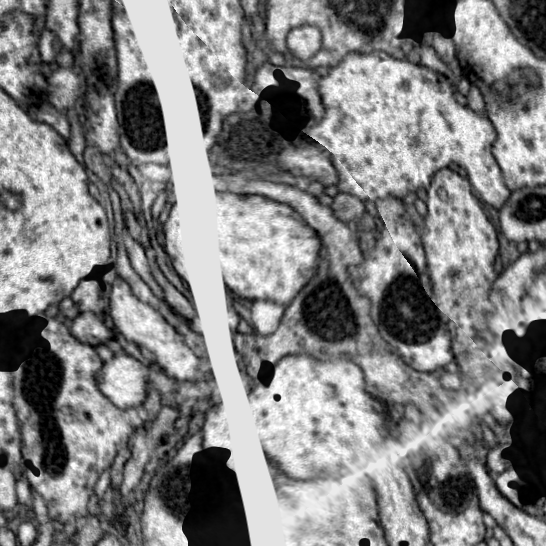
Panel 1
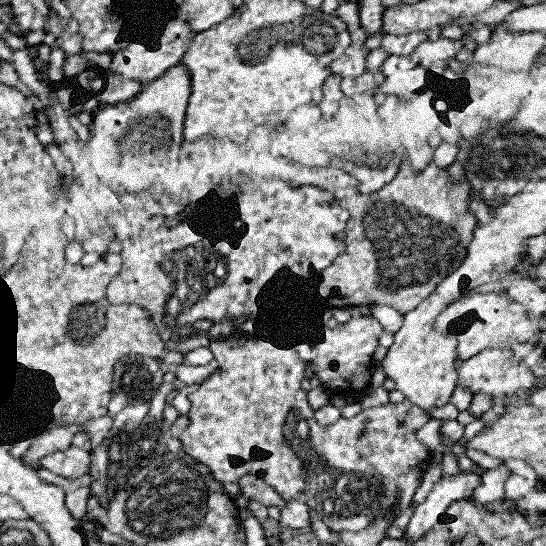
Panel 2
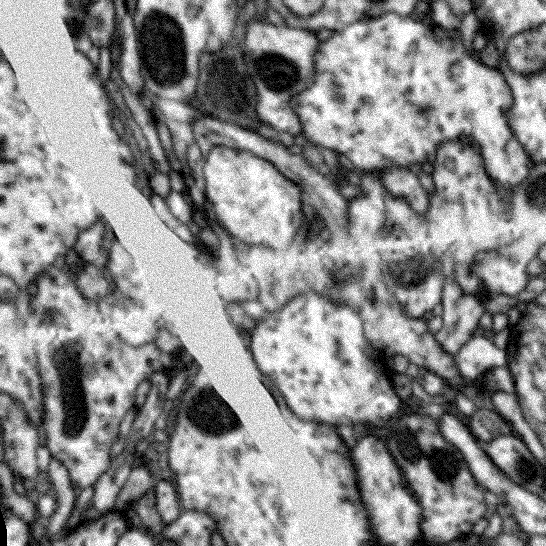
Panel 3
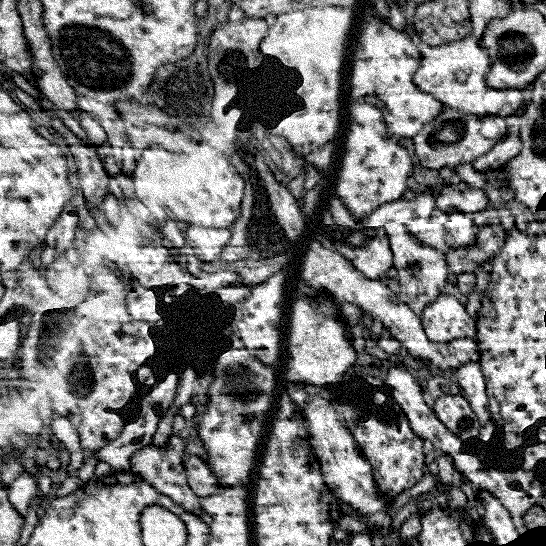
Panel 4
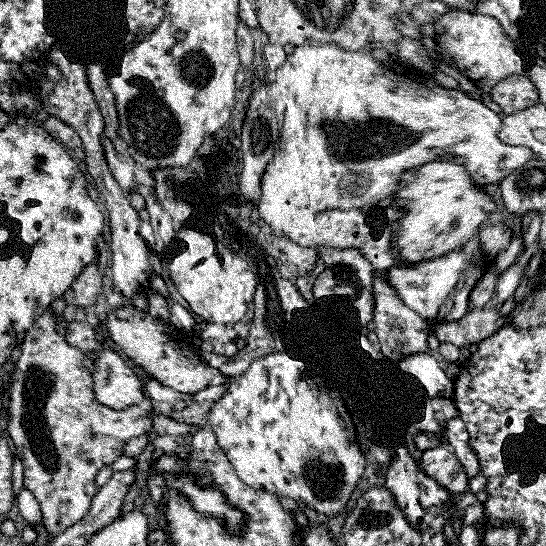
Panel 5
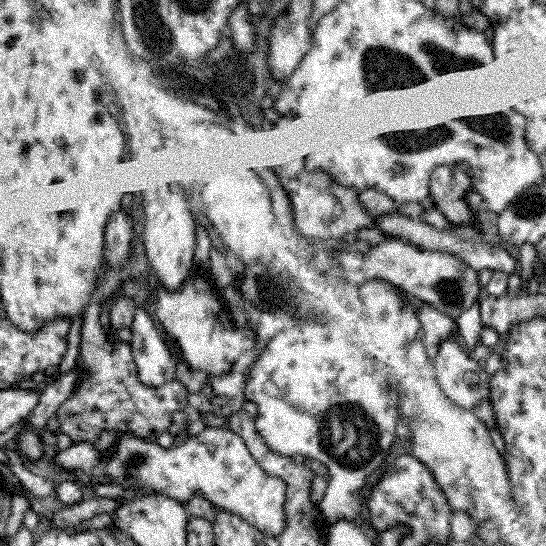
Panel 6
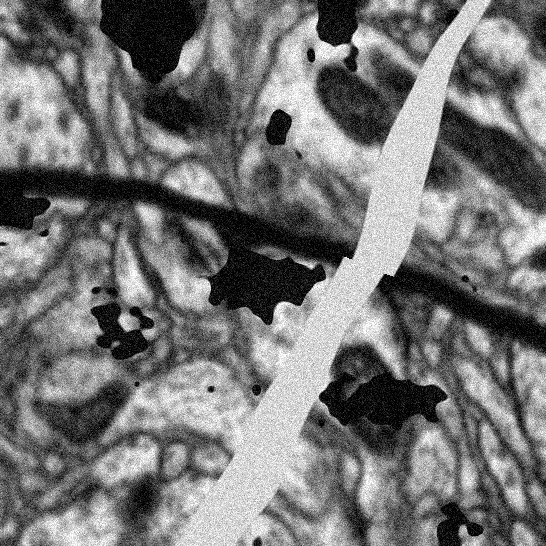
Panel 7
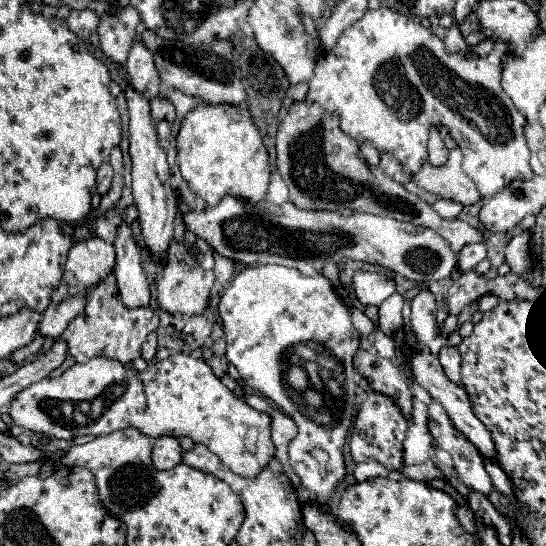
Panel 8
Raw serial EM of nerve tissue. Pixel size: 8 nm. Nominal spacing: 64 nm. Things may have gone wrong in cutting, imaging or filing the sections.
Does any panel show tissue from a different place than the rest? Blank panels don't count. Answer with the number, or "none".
2

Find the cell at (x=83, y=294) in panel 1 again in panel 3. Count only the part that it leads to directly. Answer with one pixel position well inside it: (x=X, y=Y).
(x=88, y=248)

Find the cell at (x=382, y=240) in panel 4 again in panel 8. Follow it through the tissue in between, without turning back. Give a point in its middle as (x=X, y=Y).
(x=373, y=290)

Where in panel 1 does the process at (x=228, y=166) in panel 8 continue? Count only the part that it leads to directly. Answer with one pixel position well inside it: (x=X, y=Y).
(x=264, y=255)

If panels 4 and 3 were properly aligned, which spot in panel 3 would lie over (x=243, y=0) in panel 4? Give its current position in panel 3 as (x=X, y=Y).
(x=294, y=8)

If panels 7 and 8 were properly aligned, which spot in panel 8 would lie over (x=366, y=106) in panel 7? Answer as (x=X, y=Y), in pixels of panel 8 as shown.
(x=410, y=95)

